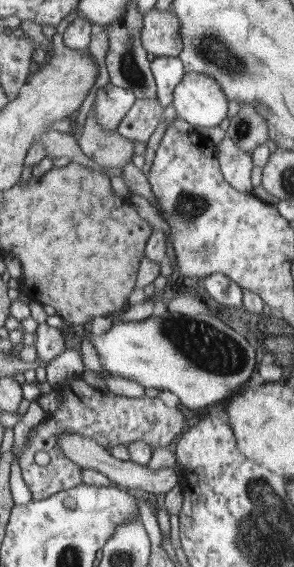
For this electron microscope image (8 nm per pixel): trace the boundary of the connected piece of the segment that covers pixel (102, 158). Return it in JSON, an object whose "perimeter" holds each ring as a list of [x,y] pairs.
{"perimeter":[[[90,110],[80,133],[79,146],[83,154],[98,165],[121,168],[135,153],[133,142],[115,130],[103,128]]]}

